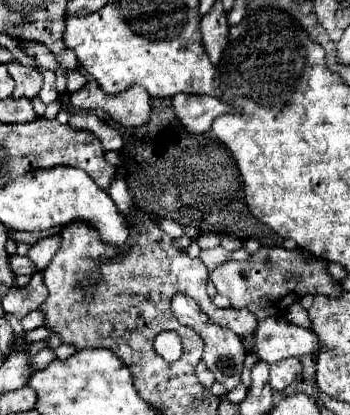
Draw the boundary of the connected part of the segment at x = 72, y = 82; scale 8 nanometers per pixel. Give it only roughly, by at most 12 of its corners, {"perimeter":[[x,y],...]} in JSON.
{"perimeter":[[69,72],[67,92],[81,90],[89,82],[87,74]]}

